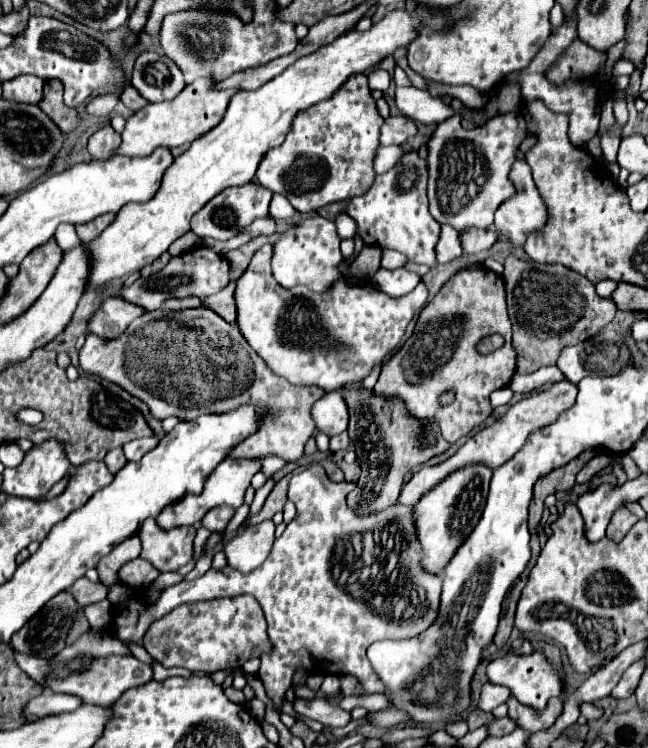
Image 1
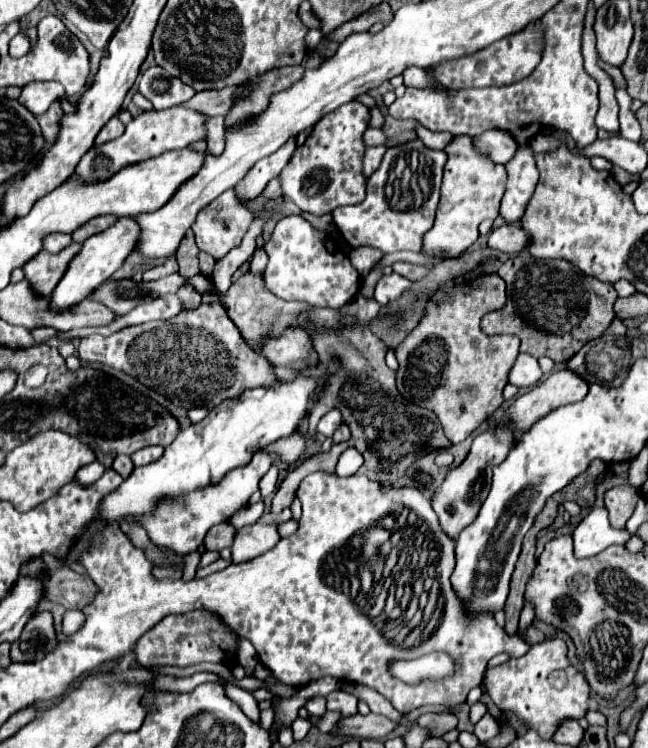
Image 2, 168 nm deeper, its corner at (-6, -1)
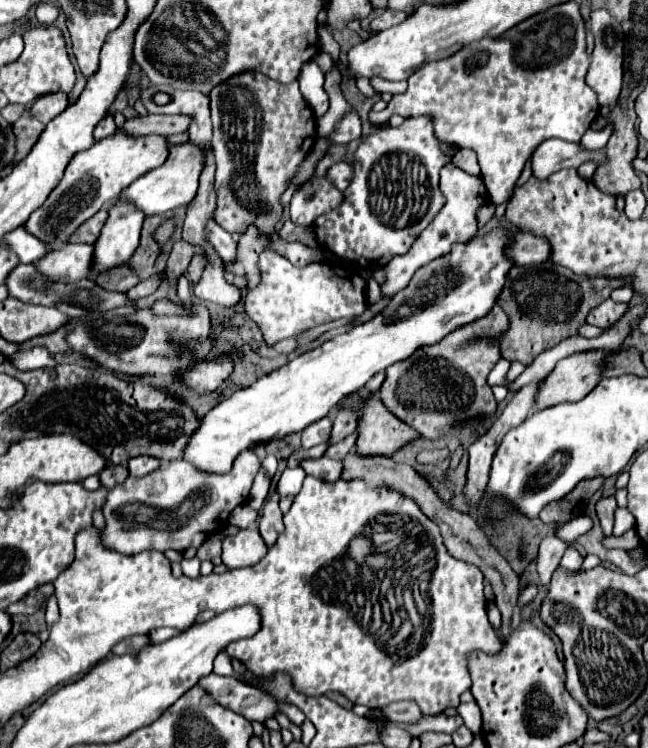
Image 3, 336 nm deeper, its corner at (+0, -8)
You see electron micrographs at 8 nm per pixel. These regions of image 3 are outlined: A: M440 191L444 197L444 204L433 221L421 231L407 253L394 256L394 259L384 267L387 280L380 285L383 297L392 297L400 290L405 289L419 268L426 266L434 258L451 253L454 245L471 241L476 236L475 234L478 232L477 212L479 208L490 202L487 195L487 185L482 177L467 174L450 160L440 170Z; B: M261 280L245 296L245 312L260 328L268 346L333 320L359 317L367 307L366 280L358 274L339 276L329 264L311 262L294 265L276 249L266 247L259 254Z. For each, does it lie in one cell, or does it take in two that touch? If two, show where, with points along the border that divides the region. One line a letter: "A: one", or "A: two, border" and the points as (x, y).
A: one
B: one

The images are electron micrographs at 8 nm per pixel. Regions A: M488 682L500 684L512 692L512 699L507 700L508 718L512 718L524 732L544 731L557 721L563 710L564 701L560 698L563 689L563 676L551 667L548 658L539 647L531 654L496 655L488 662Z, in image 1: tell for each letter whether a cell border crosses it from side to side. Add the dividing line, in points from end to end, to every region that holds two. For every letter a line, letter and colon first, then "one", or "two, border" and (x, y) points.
A: two, border (559, 697), (554, 696), (544, 707), (538, 709), (513, 698)

